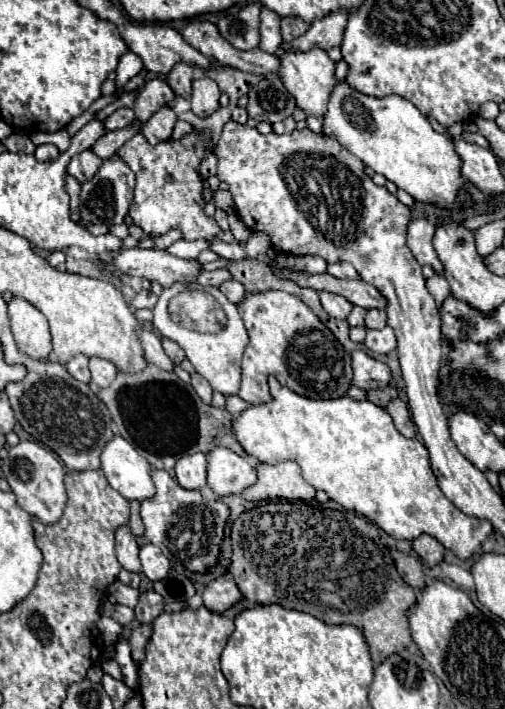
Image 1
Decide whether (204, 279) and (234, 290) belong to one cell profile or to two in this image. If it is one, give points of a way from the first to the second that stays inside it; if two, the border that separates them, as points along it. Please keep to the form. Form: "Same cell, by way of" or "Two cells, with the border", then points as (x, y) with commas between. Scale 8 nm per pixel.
Two cells, with the border (219, 289), (222, 283), (225, 283), (226, 281), (231, 281), (233, 278)

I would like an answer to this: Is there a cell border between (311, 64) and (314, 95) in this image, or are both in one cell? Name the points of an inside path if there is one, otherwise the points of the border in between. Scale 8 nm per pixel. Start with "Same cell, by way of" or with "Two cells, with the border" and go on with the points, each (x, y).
Same cell, by way of (314, 87)

